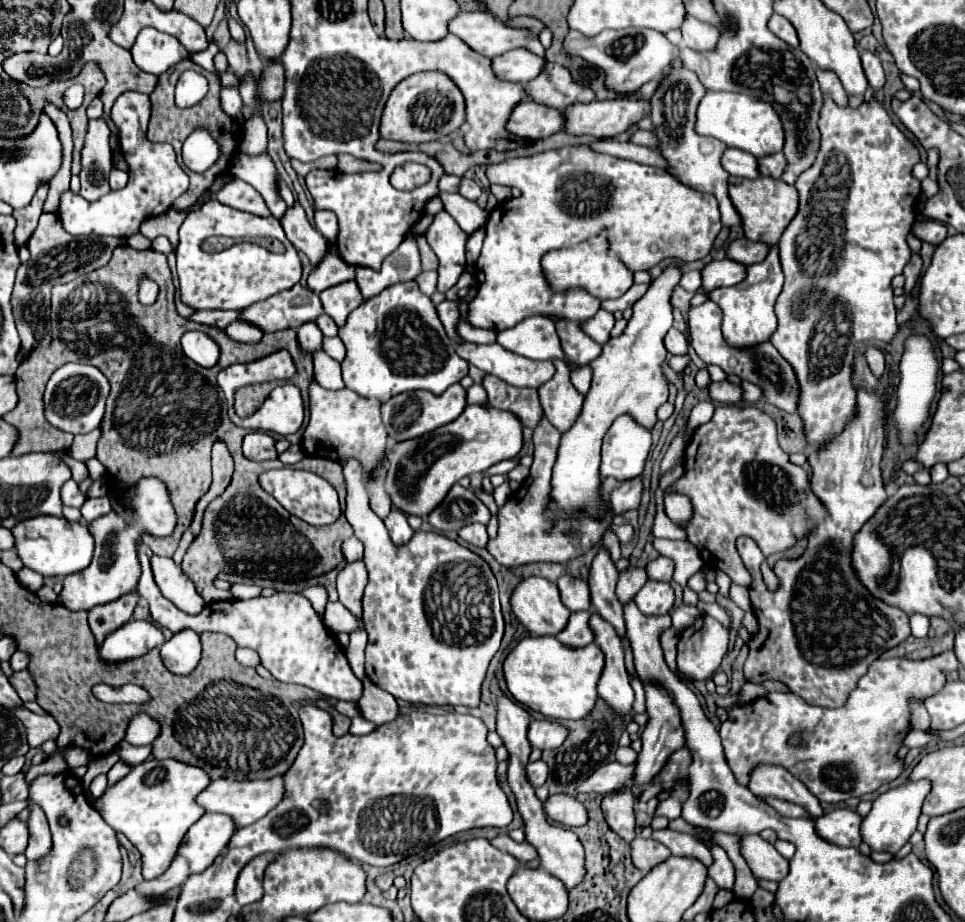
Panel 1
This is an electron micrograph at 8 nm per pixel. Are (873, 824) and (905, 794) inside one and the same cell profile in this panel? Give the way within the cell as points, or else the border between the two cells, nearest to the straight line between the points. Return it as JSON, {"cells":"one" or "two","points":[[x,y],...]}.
{"cells":"one","points":[[889,810]]}

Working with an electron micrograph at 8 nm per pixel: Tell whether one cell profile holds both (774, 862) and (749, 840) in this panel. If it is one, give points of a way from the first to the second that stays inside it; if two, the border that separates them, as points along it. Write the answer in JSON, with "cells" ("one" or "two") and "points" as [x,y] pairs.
{"cells":"one","points":[[763,851]]}

